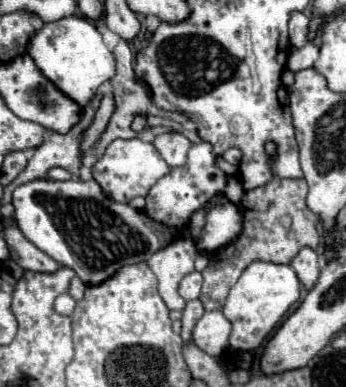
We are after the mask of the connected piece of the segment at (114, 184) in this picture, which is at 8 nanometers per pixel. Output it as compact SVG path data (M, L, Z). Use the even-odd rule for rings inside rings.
M139 137L135 139L117 139L113 141L107 151L103 153L103 157L91 167L93 179L101 185L101 189L117 203L129 203L135 197L145 197L149 193L149 189L163 177L167 175L171 169L169 165L163 161L163 157L159 155L159 151L151 145L141 141Z

